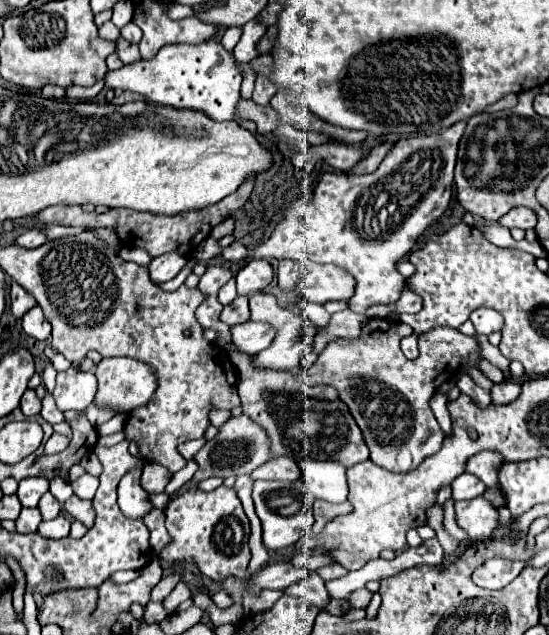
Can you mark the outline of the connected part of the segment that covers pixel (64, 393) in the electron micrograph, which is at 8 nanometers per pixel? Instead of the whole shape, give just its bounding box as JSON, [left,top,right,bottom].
[52,365,96,411]

